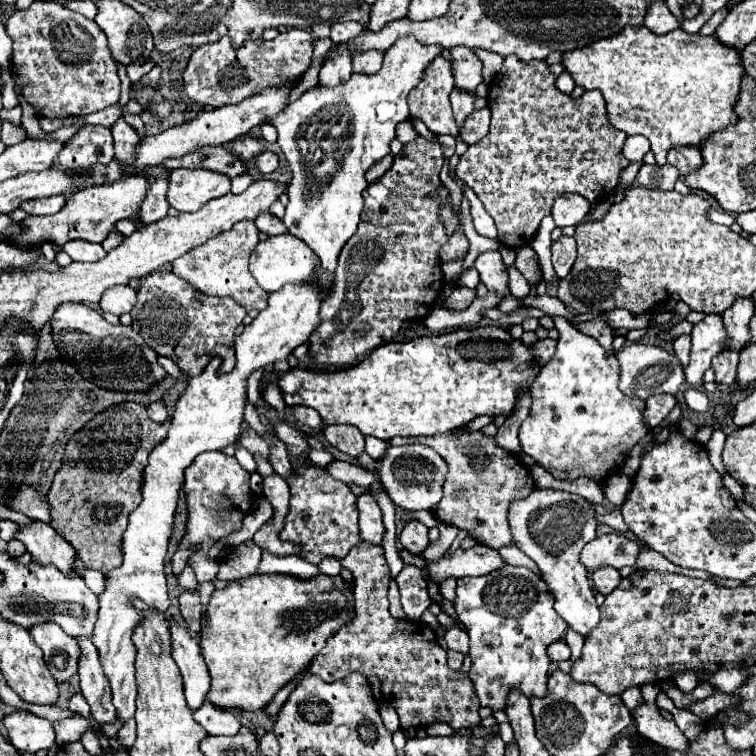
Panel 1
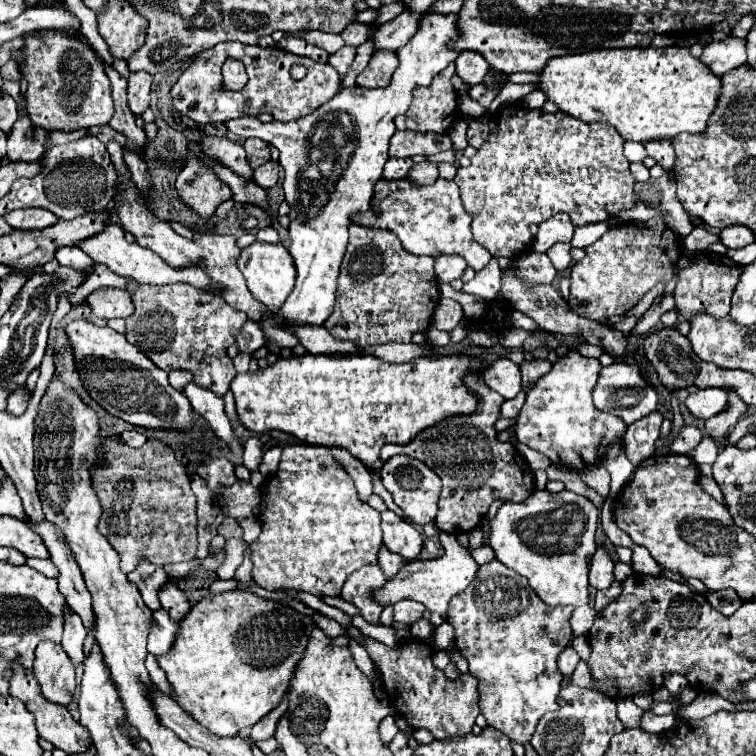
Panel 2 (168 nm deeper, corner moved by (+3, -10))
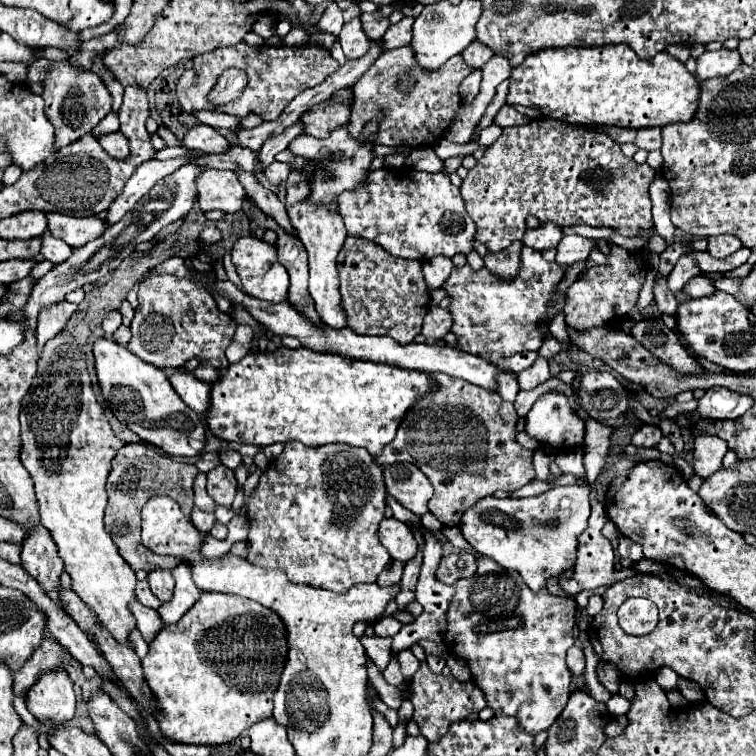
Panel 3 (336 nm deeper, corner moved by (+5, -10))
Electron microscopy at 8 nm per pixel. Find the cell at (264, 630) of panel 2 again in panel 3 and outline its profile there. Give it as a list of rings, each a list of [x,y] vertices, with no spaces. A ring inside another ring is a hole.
[[[202,593],[200,599],[188,609],[188,613],[178,621],[172,623],[168,627],[164,627],[156,637],[154,643],[150,643],[150,651],[148,655],[142,659],[142,669],[144,669],[144,679],[152,691],[152,697],[156,699],[156,711],[154,711],[154,719],[160,725],[160,731],[164,735],[164,739],[172,741],[172,743],[190,743],[190,745],[224,745],[224,743],[232,743],[236,737],[240,737],[250,725],[262,721],[262,719],[270,719],[272,717],[272,697],[274,691],[278,689],[278,681],[282,675],[282,669],[286,665],[286,653],[288,653],[288,643],[286,643],[286,629],[280,621],[280,617],[258,605],[256,601],[248,601],[244,597],[238,595],[228,595],[228,593]]]

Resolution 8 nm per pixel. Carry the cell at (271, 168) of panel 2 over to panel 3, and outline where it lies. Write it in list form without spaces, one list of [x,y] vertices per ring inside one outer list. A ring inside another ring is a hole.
[[[274,161],[274,163],[266,169],[266,177],[268,177],[274,185],[284,183],[290,173],[292,173],[292,167],[286,165],[286,163],[278,163],[278,161]]]

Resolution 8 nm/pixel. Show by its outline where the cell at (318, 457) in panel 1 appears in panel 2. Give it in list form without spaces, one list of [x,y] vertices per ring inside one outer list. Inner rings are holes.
[[[386,509],[380,513],[382,517],[382,531],[384,531],[384,545],[392,551],[402,555],[404,559],[412,561],[422,551],[422,533],[408,521],[400,519],[396,513]]]

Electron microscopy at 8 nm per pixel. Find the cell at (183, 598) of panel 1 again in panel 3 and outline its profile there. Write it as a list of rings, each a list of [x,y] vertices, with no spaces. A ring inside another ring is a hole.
[[[158,569],[158,571],[150,571],[148,573],[148,583],[152,593],[164,603],[172,597],[174,591],[174,577],[168,569]]]

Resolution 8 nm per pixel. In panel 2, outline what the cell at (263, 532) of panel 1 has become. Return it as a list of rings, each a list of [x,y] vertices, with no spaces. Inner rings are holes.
[[[257,517],[242,520],[240,526],[243,529],[243,538],[249,544],[257,539],[262,531],[261,522]]]

